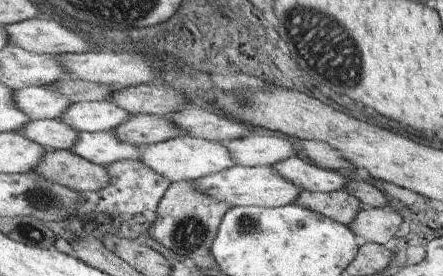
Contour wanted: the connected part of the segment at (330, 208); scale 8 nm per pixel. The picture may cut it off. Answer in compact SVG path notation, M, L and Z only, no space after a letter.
M303 190L294 203L347 226L355 221L363 208L361 201L345 190L329 193Z

